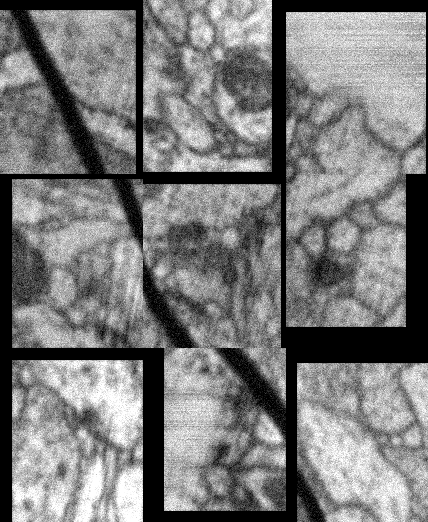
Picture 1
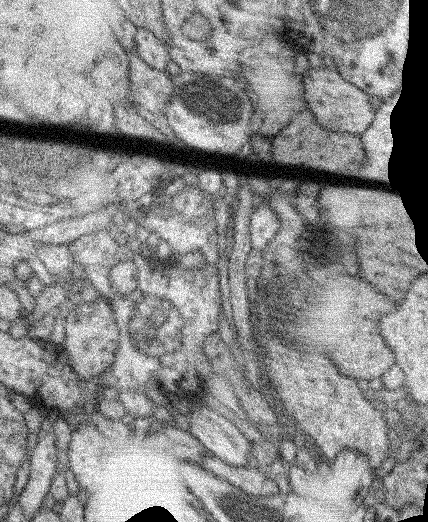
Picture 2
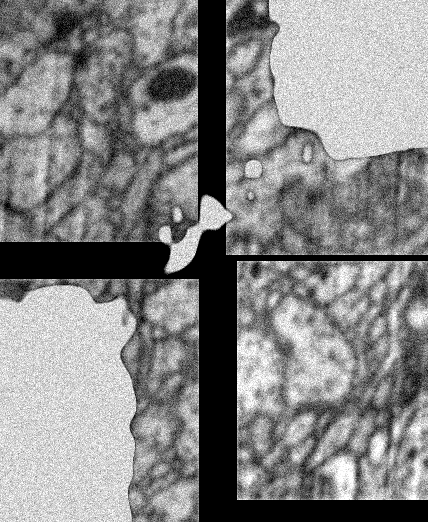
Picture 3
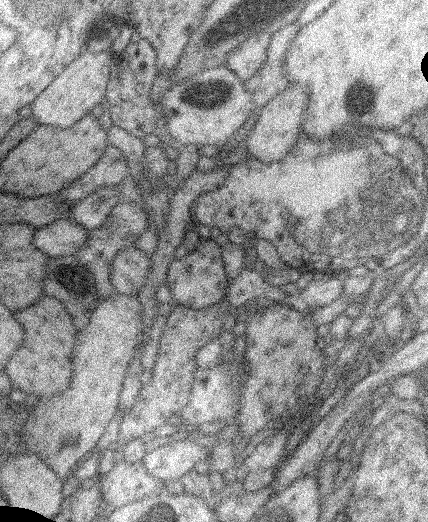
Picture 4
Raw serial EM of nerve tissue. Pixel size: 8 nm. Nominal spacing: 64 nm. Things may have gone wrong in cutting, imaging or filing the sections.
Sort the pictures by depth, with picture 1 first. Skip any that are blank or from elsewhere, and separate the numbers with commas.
1, 2, 3, 4

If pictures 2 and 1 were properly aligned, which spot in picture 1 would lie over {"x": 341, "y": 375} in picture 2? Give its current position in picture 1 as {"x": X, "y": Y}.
{"x": 361, "y": 424}

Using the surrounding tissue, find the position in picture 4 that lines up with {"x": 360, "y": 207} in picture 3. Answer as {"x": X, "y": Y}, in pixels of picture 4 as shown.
{"x": 352, "y": 223}

